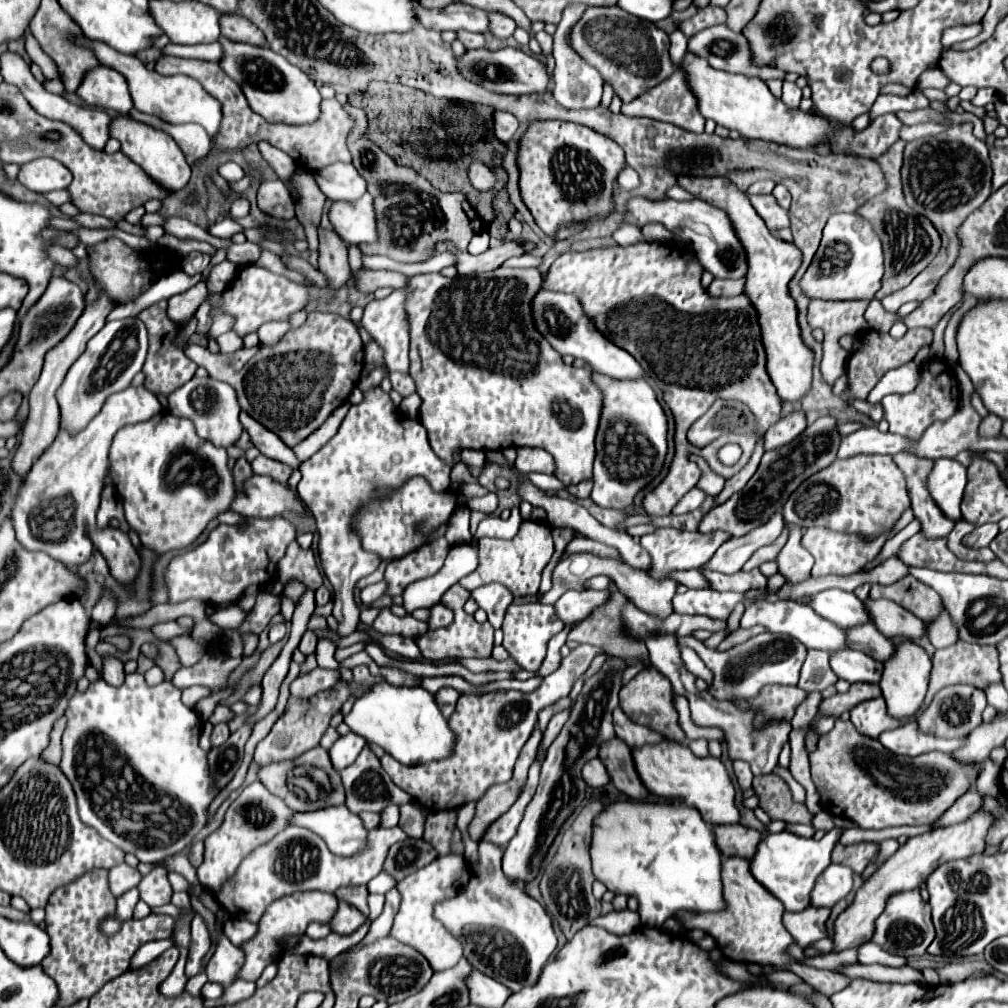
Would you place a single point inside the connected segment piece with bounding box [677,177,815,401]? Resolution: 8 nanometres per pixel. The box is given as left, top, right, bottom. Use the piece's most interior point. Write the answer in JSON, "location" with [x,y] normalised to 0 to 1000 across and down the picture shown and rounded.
{"location":[767,261]}

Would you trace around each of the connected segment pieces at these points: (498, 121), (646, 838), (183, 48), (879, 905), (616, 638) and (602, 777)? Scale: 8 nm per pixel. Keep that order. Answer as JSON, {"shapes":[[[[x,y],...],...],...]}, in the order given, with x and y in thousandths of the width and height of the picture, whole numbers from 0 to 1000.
{"shapes":[[[[499,110],[491,112],[491,134],[495,140],[499,140],[499,142],[507,140],[509,134],[513,132],[513,128],[515,128],[515,120],[511,114],[505,114]]],[[[616,795],[604,799],[588,816],[586,854],[590,870],[608,886],[628,888],[634,894],[636,918],[656,920],[674,904],[707,906],[721,900],[715,878],[715,844],[709,836],[707,818],[699,816],[689,801],[678,797],[630,797]]],[[[168,43],[162,49],[164,55],[174,55],[174,57],[193,57],[193,59],[203,59],[203,61],[213,61],[217,63],[221,59],[221,47],[219,43],[205,43],[205,45],[174,45]]],[[[971,805],[971,807],[963,809],[955,816],[934,820],[934,822],[926,822],[924,826],[914,826],[914,828],[902,830],[900,836],[894,838],[890,842],[890,846],[884,848],[858,874],[858,878],[850,884],[848,894],[830,910],[830,914],[828,914],[828,930],[826,930],[828,943],[852,939],[854,936],[862,934],[866,930],[870,910],[876,906],[876,902],[880,898],[880,892],[884,892],[888,886],[912,882],[918,876],[918,872],[934,856],[939,856],[943,852],[957,852],[957,850],[963,850],[967,846],[975,846],[975,842],[977,842],[977,828],[979,828],[979,822],[983,820],[983,816],[985,816],[985,811],[981,807]]],[[[608,576],[602,582],[602,586],[604,586],[604,594],[596,602],[592,602],[592,606],[588,606],[582,614],[570,620],[566,624],[564,634],[572,638],[586,638],[586,640],[602,642],[604,650],[618,652],[618,654],[638,652],[638,658],[644,660],[644,652],[640,652],[642,650],[640,638],[632,638],[632,636],[628,638],[626,634],[618,630],[614,604],[620,596],[620,590],[612,586],[612,580]]],[[[594,751],[586,753],[584,757],[580,757],[578,761],[578,773],[584,781],[600,781],[606,773],[604,773],[604,765],[602,761],[598,761],[600,757],[596,757]]]]}

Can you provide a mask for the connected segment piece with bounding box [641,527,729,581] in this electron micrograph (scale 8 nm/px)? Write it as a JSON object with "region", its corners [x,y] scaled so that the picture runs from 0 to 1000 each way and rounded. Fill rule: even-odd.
{"region":[[[652,525],[650,529],[644,529],[644,531],[638,531],[636,533],[636,543],[646,551],[646,563],[644,563],[644,572],[652,574],[652,576],[660,576],[664,572],[664,568],[672,566],[672,564],[689,564],[693,563],[695,559],[703,557],[707,553],[707,549],[711,547],[711,543],[721,537],[723,531],[717,529],[717,527],[711,527],[711,529],[686,529],[686,527],[674,527],[674,525]]]}

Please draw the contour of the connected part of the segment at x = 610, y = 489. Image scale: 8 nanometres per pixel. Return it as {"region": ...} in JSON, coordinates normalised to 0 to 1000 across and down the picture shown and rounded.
{"region":[[[588,370],[588,378],[598,386],[598,420],[592,428],[592,453],[588,463],[590,483],[586,495],[592,501],[620,505],[628,499],[630,491],[642,483],[642,467],[656,467],[662,453],[662,412],[652,398],[648,384],[634,378],[612,378]]]}

